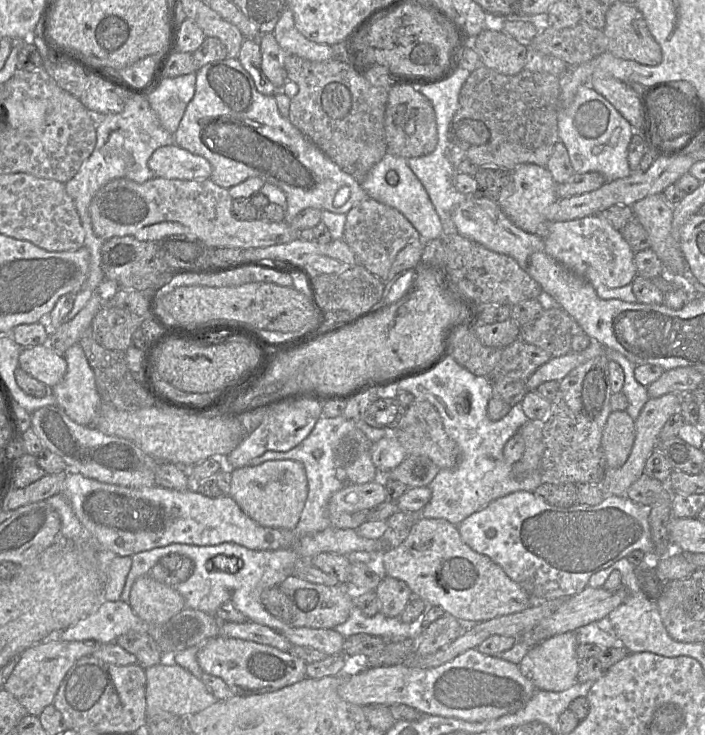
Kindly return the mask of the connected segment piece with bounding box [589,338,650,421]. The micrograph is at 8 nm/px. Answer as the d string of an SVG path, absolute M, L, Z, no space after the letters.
M590 338L590 346L593 350L597 350L599 355L605 356L608 360L617 362L624 373L624 385L622 392L625 394L628 400L628 406L626 412L635 421L641 413L644 405L650 399L647 393L647 388L642 386L635 379L634 370L636 364L629 361L621 353L604 347L596 339Z

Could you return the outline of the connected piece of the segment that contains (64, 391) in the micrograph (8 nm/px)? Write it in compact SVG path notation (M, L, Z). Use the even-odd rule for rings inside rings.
M79 343L69 347L63 357L67 363L66 373L63 379L51 388L55 405L74 422L83 426L92 425L102 405L102 399L96 389L95 375Z

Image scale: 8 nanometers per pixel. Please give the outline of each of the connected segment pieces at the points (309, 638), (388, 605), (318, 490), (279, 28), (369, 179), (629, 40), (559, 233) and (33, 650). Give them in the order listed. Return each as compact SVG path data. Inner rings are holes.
M291 627L283 634L292 645L314 648L326 656L343 655L345 637L334 629Z
M383 575L376 593L380 600L380 612L385 616L398 618L412 596L406 582L387 575Z
M343 415L335 418L320 417L308 437L296 447L286 452L267 451L250 462L250 465L259 465L270 460L295 460L304 465L308 481L308 496L300 520L294 529L296 533L300 535L313 534L330 527L328 502L333 494L348 484L338 480L335 475L337 467L335 448L339 441L356 426L372 443L379 441L389 433L386 429L375 428L362 421L356 423Z
M286 3L273 34L284 52L291 52L315 62L332 59L332 47L330 45L310 41L297 30L292 10Z
M386 153L382 160L369 171L361 187L368 197L401 212L424 241L431 241L442 235L443 227L440 218L424 186L409 168L406 158Z
M614 1L606 14L604 34L608 50L617 58L646 66L662 61L662 51L642 12L634 5Z
M595 214L580 219L551 222L544 237L547 254L567 269L588 281L594 288L621 288L637 276L634 252L608 220Z
M47 640L31 646L19 655L3 687L21 703L27 714L39 717L46 706L53 704L61 682L73 664L82 657L92 656L98 646L99 643L93 640Z

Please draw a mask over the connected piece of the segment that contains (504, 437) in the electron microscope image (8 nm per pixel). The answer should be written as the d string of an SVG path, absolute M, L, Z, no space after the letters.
M451 356L443 360L435 369L422 375L407 378L396 385L398 391L406 390L412 393L416 400L428 401L438 411L446 433L459 445L461 458L459 463L451 469L442 469L428 486L431 499L422 509L421 514L426 518L445 519L458 526L464 519L480 510L491 501L516 491L530 491L542 484L539 467L525 478L518 478L513 473L513 465L504 457L503 449L506 442L529 419L524 413L521 403L511 407L502 419L492 421L488 417L488 402L493 396L493 386L489 377L475 376L460 366Z

